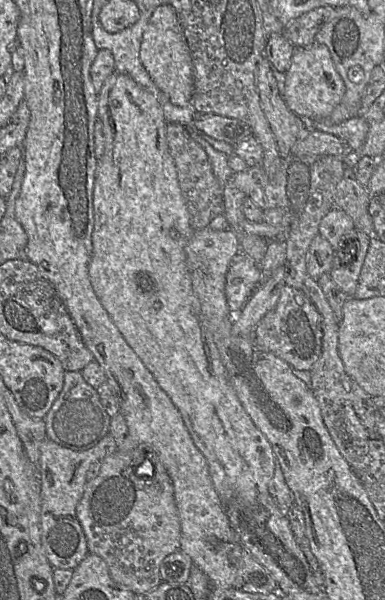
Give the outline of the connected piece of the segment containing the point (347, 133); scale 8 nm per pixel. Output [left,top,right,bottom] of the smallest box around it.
[309,114,369,153]

